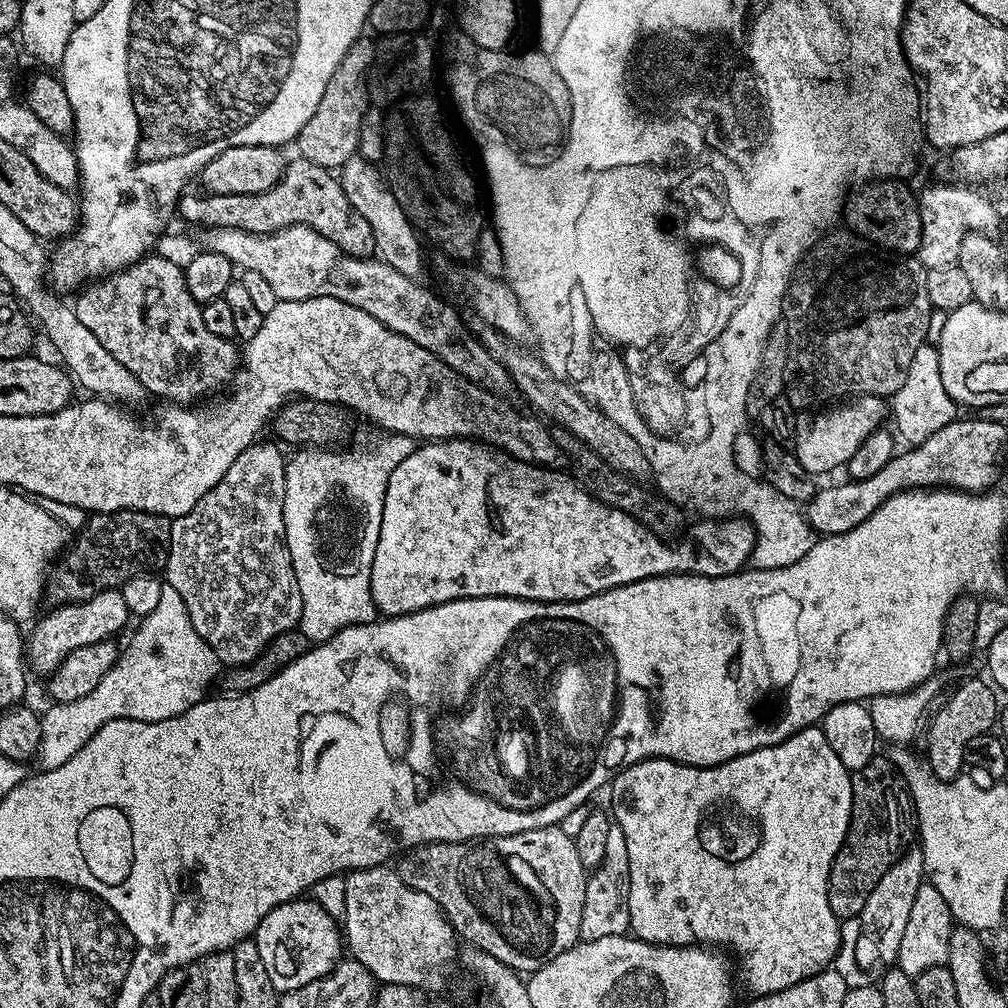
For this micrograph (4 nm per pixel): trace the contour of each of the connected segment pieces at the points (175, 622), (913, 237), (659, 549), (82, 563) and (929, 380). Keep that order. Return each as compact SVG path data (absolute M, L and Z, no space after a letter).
M167 582L162 586L162 595L155 610L150 610L139 621L132 641L123 645L116 665L90 690L83 698L65 704L53 703L48 713L43 713L40 725L42 738L38 753L39 767L47 770L62 766L62 762L70 762L86 742L106 722L114 722L118 718L130 718L142 722L158 722L166 718L174 718L186 710L190 710L209 695L208 687L217 683L222 672L220 659L214 650L194 630L194 622L190 622L190 614L186 610L186 602L182 602L182 594L174 590Z
M899 179L873 180L847 197L842 216L856 235L892 254L916 254L922 242L922 218L917 193Z
M472 438L437 440L424 442L413 447L412 453L390 474L386 482L386 498L382 502L382 530L378 534L378 550L374 550L374 566L370 570L370 594L376 604L377 613L385 617L411 616L414 612L424 612L446 602L469 600L483 596L505 596L519 600L537 600L543 604L567 604L570 600L585 600L606 590L621 588L634 582L654 579L659 576L695 574L698 576L735 576L751 561L756 545L756 532L749 520L743 518L704 518L692 528L692 540L679 542L663 540L654 535L646 526L639 524L630 514L598 502L586 489L580 487L571 475L563 476L560 470L535 466L513 466L505 453Z
M126 509L111 513L93 513L82 530L75 535L71 547L51 569L45 583L44 596L47 603L48 600L52 606L80 603L96 593L115 591L130 578L138 577L140 574L156 574L163 571L168 565L171 533L171 519L162 515Z
M924 343L914 354L914 362L908 371L906 382L902 390L898 390L890 400L890 416L896 419L895 431L899 439L905 440L905 445L915 446L926 442L942 426L946 426L951 420L957 419L958 405L952 400L942 384L942 375L939 373L939 354L931 343Z

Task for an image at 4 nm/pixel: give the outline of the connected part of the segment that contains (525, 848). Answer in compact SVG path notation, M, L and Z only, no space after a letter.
M559 826L494 836L479 842L420 844L403 853L394 867L406 886L430 894L430 898L438 902L461 941L469 940L473 949L498 958L498 962L510 966L515 972L536 972L580 940L588 876L578 859L575 839L564 834Z

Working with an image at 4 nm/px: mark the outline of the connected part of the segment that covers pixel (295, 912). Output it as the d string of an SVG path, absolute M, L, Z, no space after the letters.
M297 898L270 910L270 914L266 914L266 918L262 918L262 922L257 926L254 939L258 946L258 954L262 954L266 974L270 974L270 982L274 982L277 993L280 994L293 992L310 982L321 980L342 959L342 928L337 917L323 904L311 898Z

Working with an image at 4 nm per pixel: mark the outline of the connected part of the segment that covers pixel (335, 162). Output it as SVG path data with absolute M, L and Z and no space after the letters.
M361 38L342 54L342 62L330 74L330 82L326 82L326 90L322 90L322 102L318 102L318 110L310 114L310 122L302 126L295 138L299 159L309 160L329 170L339 170L347 160L357 155L358 130L362 126L362 118L370 107L370 79L372 63L376 60L376 48L367 38Z

